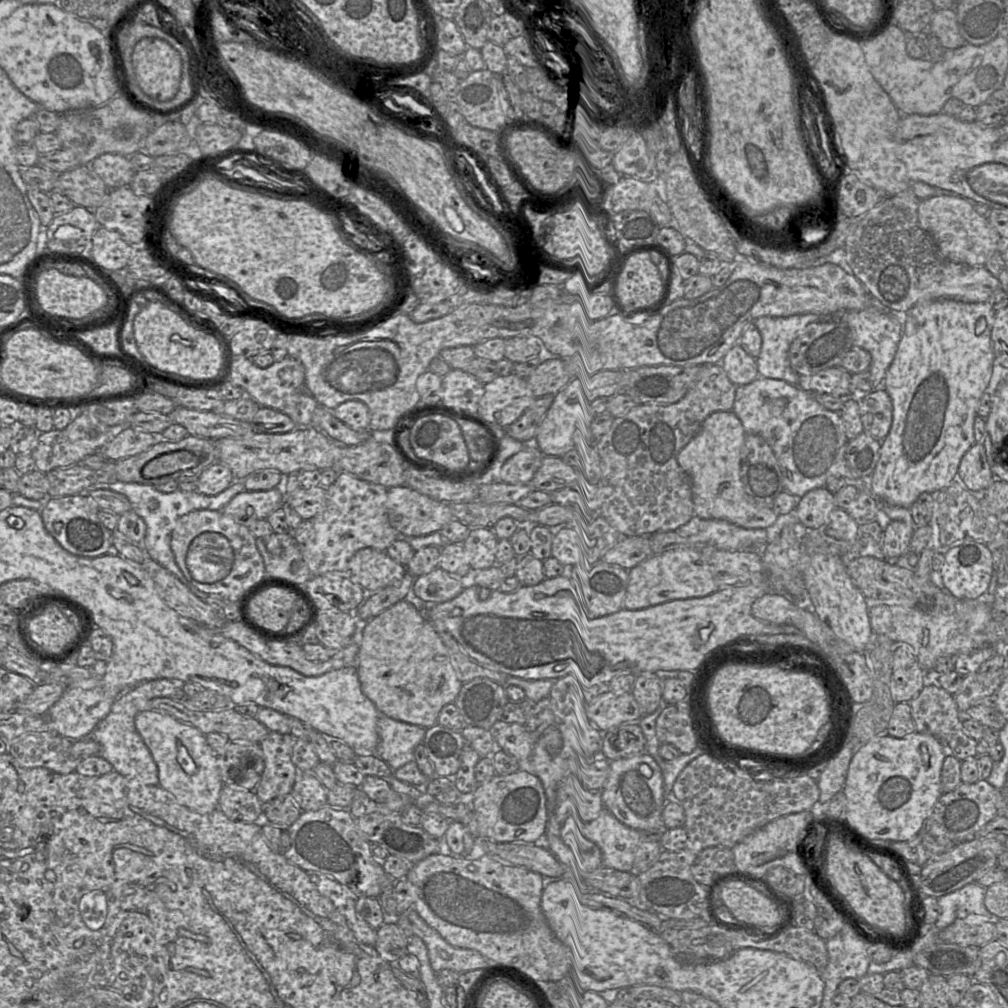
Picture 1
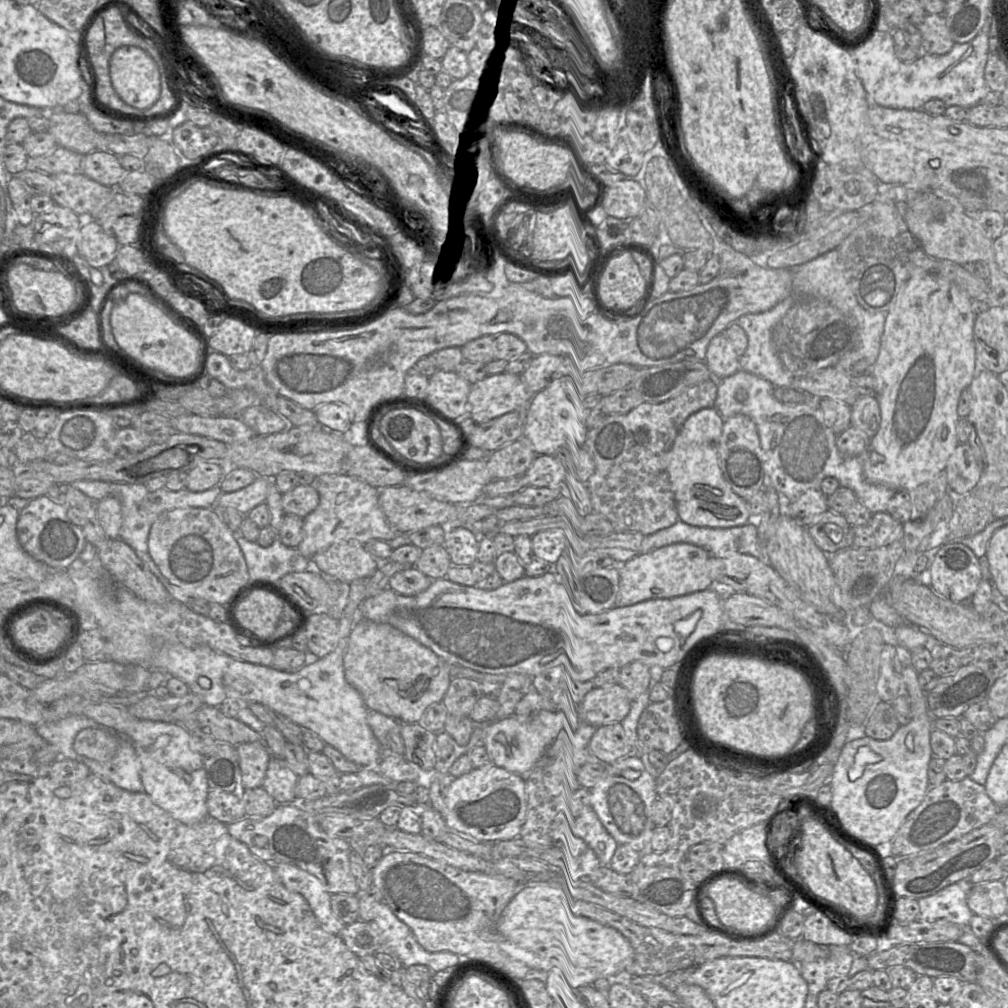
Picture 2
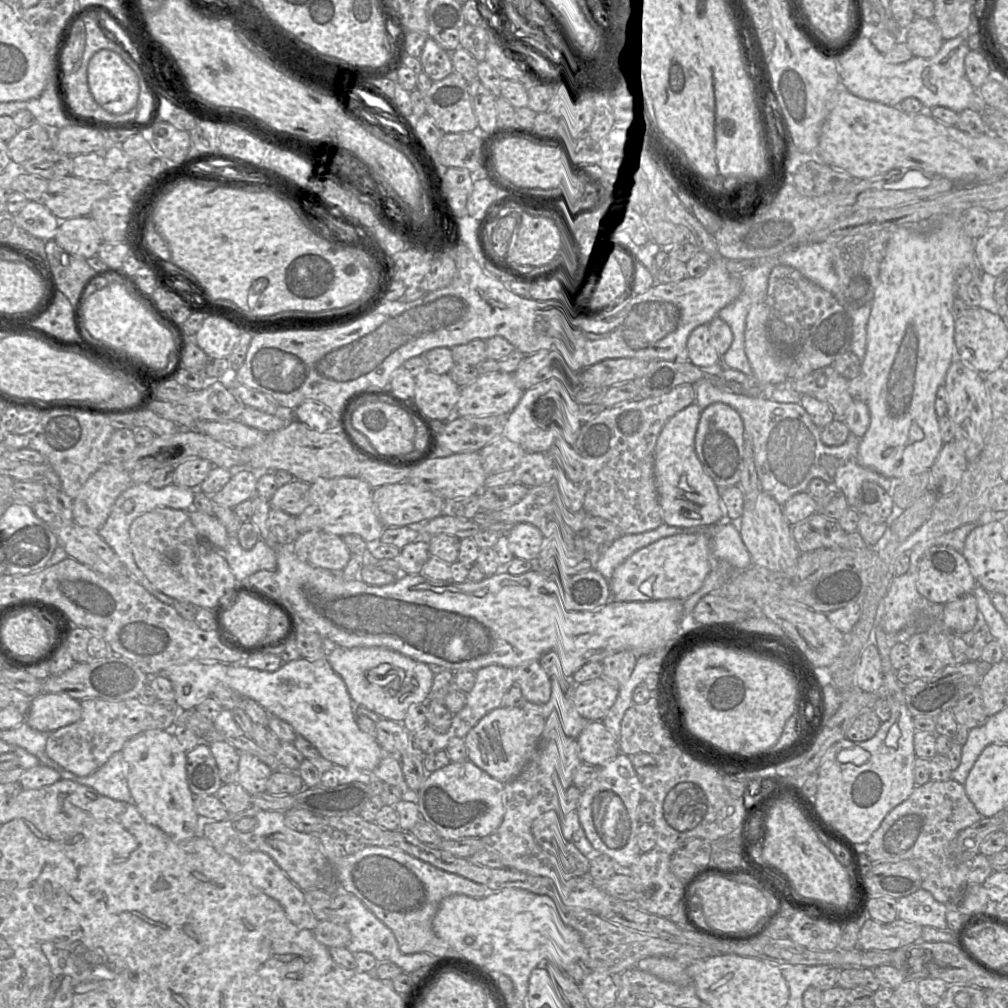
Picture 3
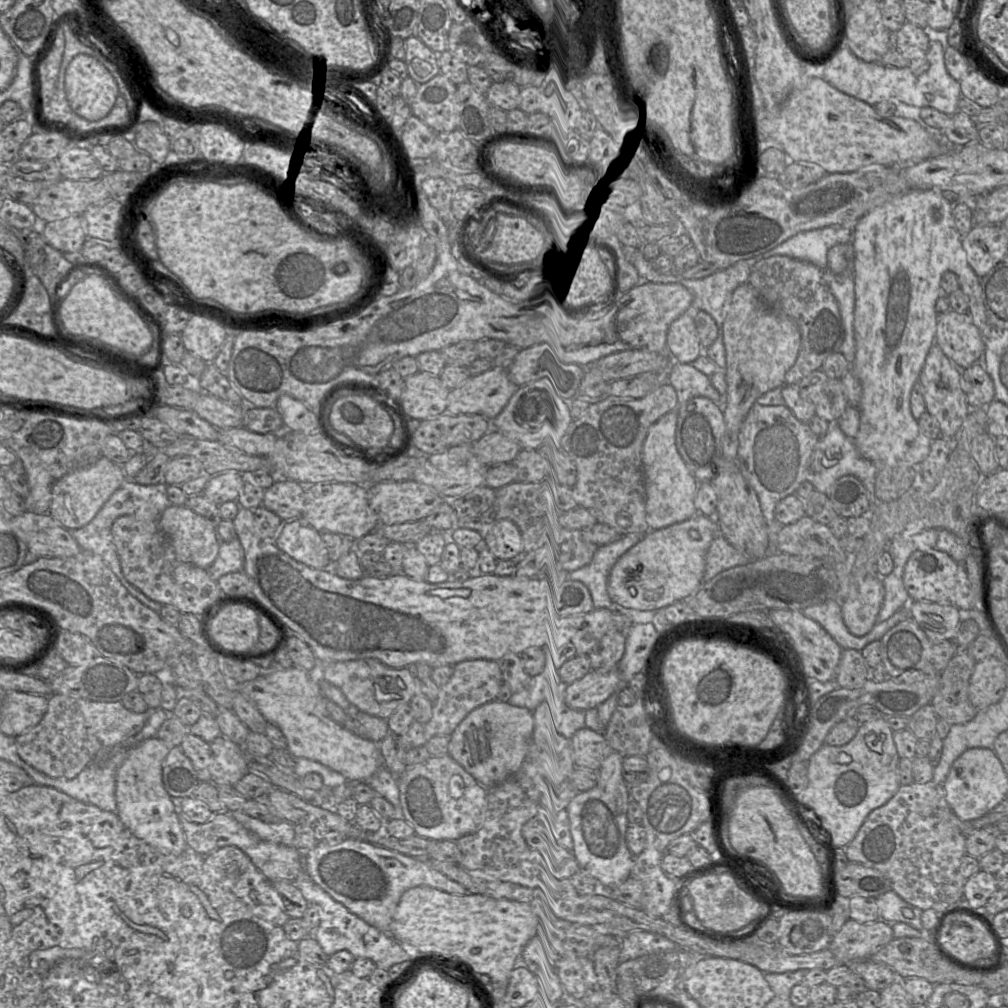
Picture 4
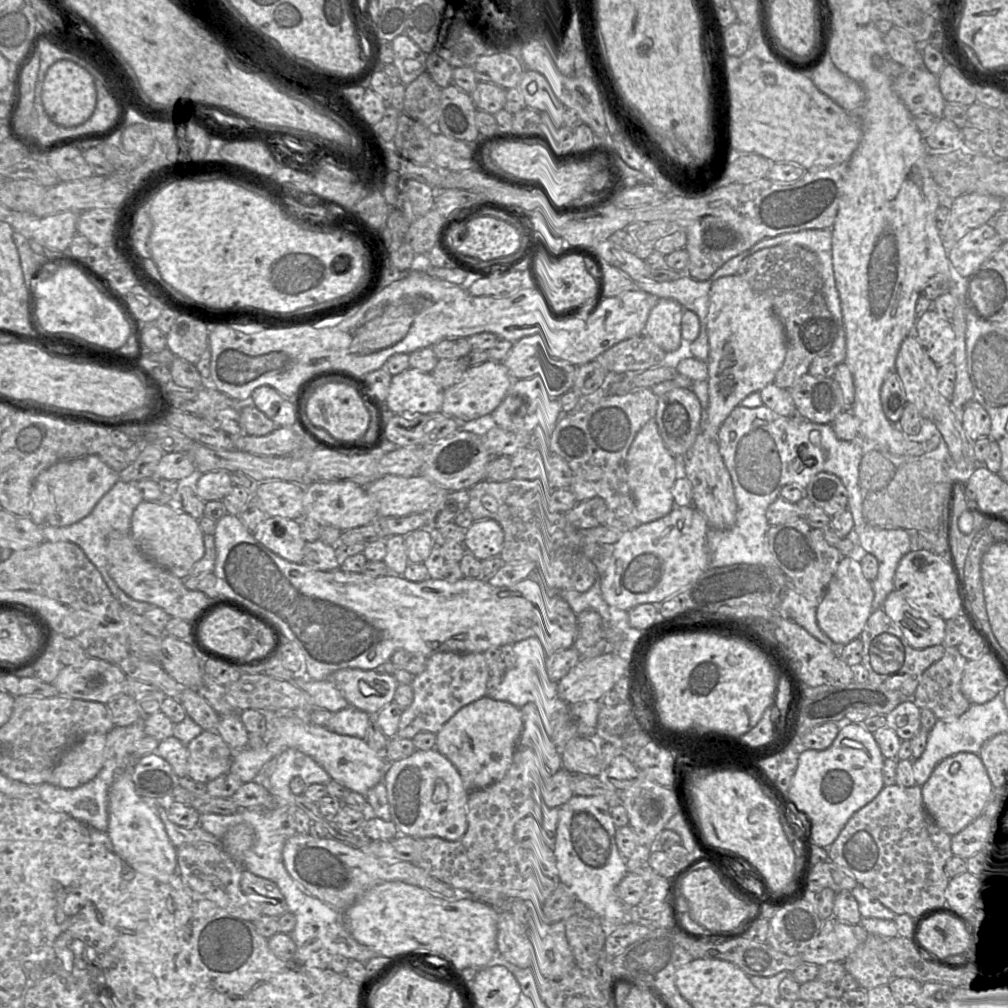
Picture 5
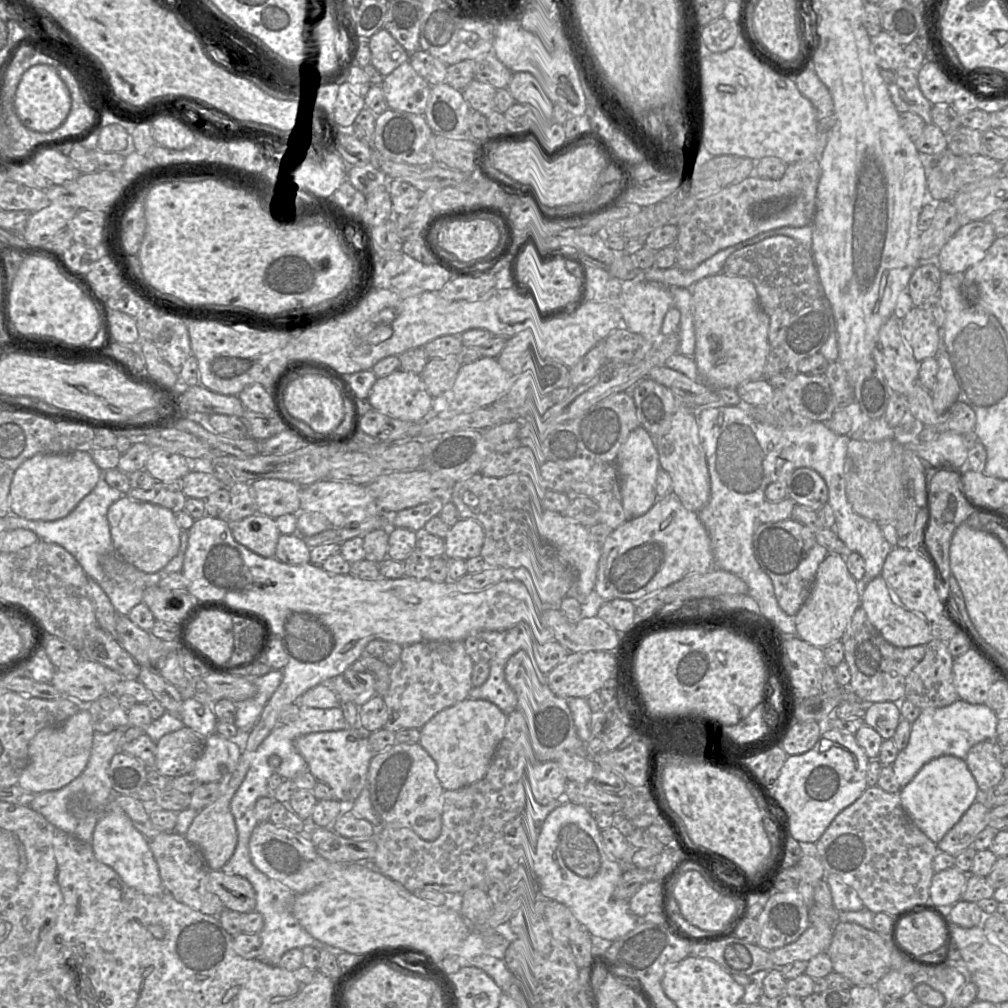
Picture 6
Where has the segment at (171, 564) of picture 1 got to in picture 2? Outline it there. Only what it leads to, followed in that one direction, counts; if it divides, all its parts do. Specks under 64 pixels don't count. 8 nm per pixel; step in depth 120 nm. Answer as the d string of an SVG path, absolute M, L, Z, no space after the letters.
M79 480L71 484L94 501L106 497L116 497L122 505L122 526L119 538L128 544L142 560L142 562L160 579L163 578L157 565L152 560L148 550L148 537L155 520L163 512L179 508L213 508L222 491L219 486L201 492L194 492L188 488L171 491L165 488L150 492L144 484L111 483L105 481Z

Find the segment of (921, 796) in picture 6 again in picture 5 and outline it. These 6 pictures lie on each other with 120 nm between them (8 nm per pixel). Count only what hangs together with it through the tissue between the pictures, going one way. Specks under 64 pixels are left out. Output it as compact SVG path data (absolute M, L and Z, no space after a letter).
M960 752L942 760L921 789L926 811L951 836L962 831L985 812L995 790L981 758L970 752Z

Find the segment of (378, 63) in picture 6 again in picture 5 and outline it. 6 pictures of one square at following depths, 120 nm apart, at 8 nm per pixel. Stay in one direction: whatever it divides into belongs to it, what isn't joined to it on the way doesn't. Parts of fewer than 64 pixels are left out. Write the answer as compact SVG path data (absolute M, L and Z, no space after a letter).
M400 34L391 42L394 65L399 71L399 81L405 85L426 71L427 53L406 34Z

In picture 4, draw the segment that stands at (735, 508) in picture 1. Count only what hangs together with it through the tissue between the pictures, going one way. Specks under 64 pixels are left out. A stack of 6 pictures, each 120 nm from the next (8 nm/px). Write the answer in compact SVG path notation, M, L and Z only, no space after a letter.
M677 410L663 415L649 429L642 450L644 482L646 489L646 521L650 530L657 530L690 519L698 513L694 500L700 482L693 476L676 447Z

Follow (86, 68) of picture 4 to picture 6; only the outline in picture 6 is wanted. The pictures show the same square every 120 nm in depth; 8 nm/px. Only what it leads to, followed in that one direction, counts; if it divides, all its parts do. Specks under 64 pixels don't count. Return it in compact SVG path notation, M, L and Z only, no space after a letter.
M38 64L22 75L14 97L16 113L22 124L36 132L51 132L66 120L71 110L71 94L58 71L47 64Z

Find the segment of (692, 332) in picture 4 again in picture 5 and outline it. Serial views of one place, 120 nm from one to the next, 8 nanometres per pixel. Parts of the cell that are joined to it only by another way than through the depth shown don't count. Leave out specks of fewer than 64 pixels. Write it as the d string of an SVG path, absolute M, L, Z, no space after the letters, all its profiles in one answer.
M660 298L649 313L644 333L666 352L682 344L681 320L684 308L678 302Z

